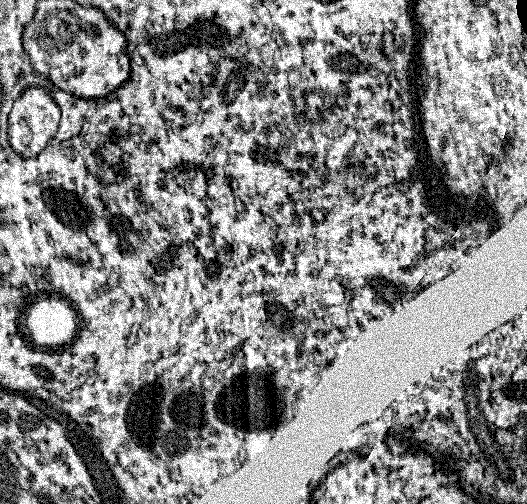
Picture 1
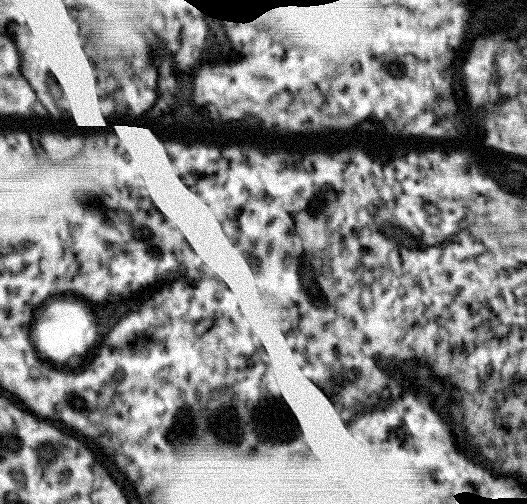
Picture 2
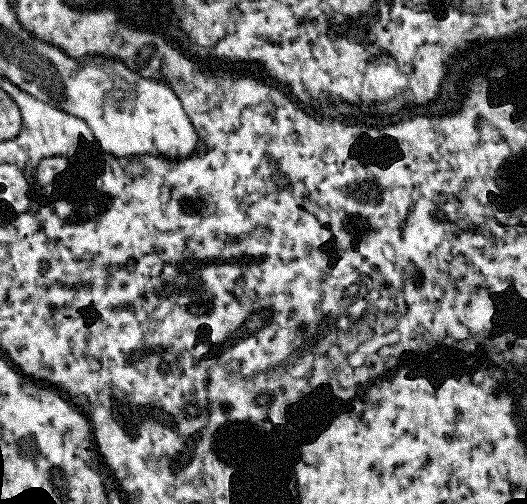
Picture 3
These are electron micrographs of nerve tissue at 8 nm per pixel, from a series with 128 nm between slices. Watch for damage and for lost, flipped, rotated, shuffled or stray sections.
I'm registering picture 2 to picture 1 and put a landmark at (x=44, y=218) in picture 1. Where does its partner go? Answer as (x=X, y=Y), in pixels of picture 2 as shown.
(x=75, y=221)

